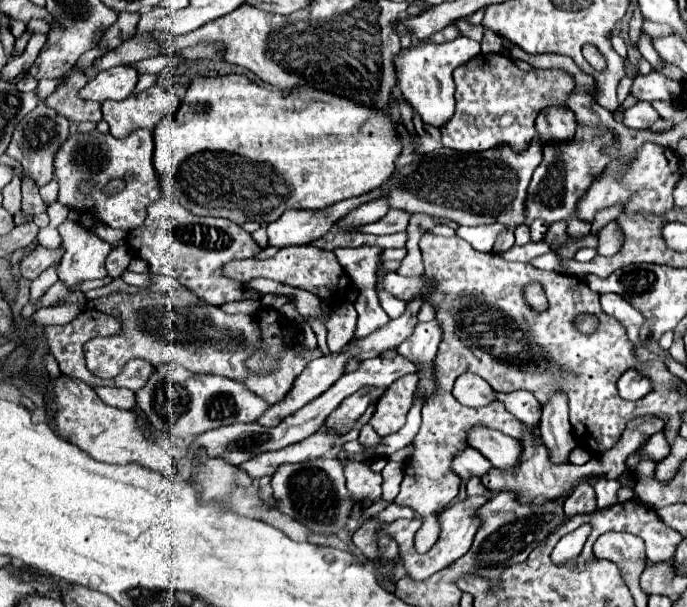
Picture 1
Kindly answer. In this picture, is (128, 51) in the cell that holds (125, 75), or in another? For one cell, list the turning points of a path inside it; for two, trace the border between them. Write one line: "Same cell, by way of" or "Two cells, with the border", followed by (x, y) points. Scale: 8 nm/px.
Two cells, with the border (90, 79), (94, 78), (99, 72), (102, 72), (103, 70), (118, 65), (131, 65)

